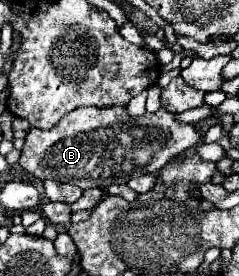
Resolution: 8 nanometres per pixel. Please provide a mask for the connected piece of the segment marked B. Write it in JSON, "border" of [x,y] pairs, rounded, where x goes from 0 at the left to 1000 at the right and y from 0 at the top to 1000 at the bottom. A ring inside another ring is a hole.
{"border":[[[322,388],[205,475],[130,467],[113,482],[79,598],[172,656],[222,649],[247,663],[305,663],[339,685],[423,663],[431,678],[456,678],[473,663],[531,663],[556,641],[657,627],[724,562],[757,562],[774,540],[824,518],[900,518],[933,489],[916,446],[841,504],[791,446],[741,438],[732,417],[690,395],[607,409],[590,424],[540,424],[523,388],[389,388],[389,467],[356,475],[356,431],[372,417],[364,402],[372,395]],[[389,525],[406,525],[414,547],[389,547]]]}

